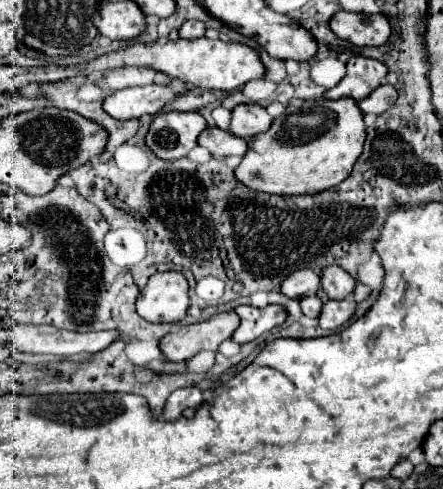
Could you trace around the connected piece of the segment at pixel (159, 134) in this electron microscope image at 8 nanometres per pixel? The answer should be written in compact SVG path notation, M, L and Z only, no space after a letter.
M198 111L160 113L150 125L146 145L160 159L180 159L198 145L198 137L206 125L206 119Z

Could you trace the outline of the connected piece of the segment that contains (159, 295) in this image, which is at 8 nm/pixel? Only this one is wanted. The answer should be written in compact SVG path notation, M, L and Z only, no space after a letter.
M166 271L148 279L136 301L136 311L150 323L176 323L186 317L188 305L186 277L176 271Z

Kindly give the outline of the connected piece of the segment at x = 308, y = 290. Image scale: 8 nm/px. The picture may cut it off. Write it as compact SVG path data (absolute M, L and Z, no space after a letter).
M312 269L294 271L282 283L282 293L292 299L304 299L308 295L316 295L318 289L320 289L320 275L314 273Z

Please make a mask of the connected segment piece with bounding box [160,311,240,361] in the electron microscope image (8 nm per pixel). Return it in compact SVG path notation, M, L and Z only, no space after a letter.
M234 311L216 313L210 319L194 325L184 325L174 333L168 333L160 341L162 353L170 361L188 361L200 351L218 351L220 343L236 331L240 317Z

